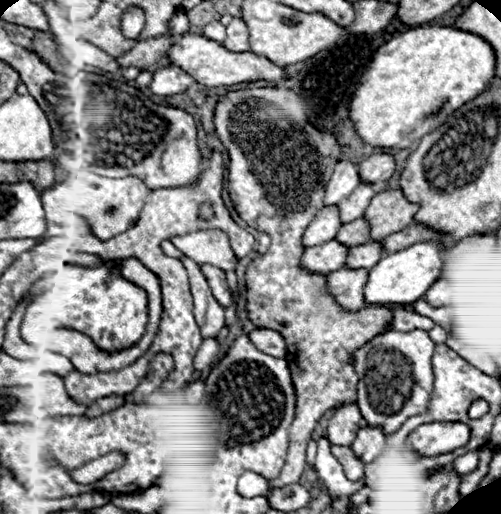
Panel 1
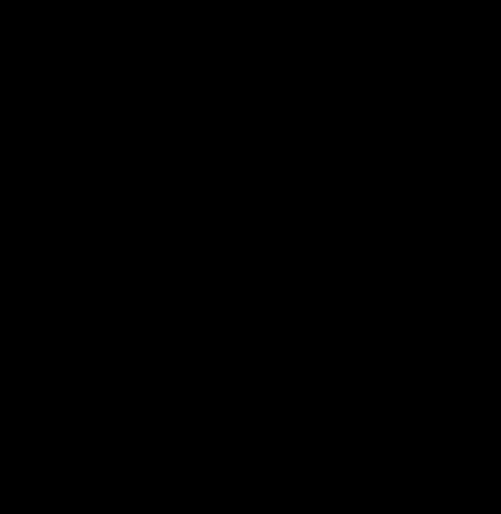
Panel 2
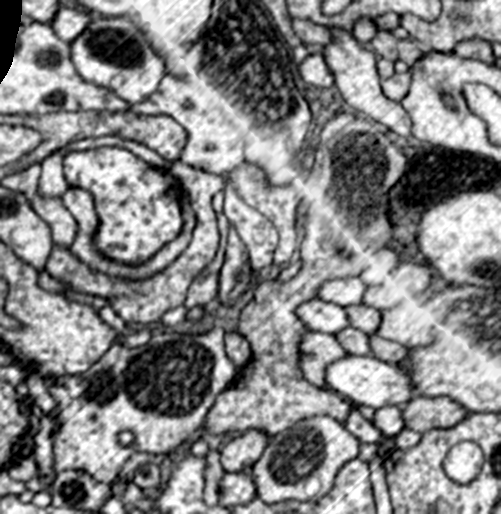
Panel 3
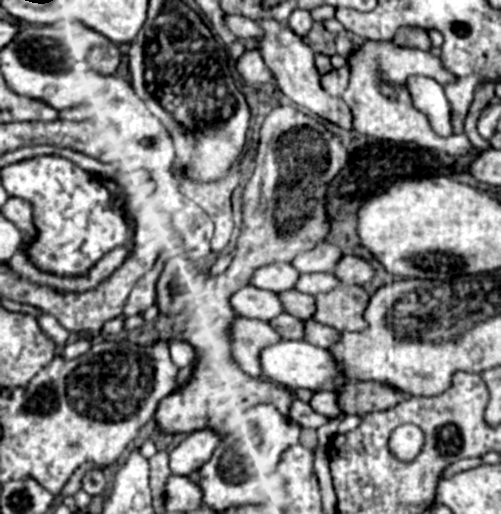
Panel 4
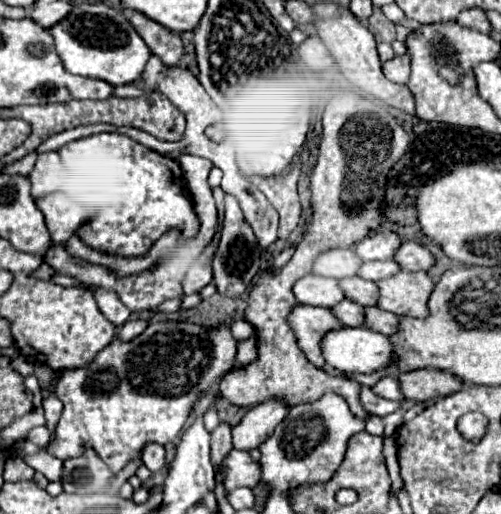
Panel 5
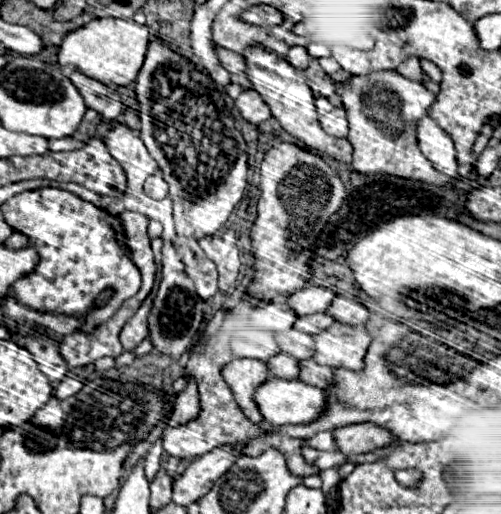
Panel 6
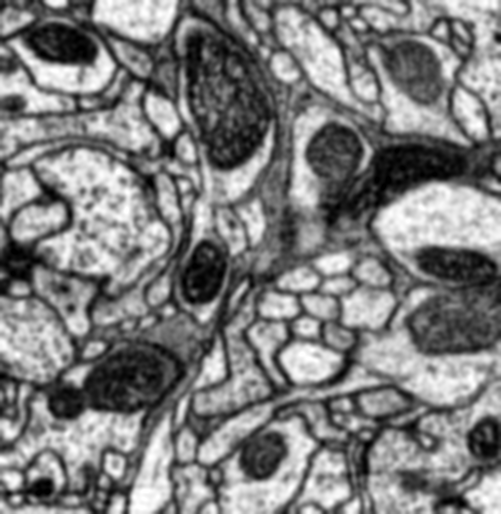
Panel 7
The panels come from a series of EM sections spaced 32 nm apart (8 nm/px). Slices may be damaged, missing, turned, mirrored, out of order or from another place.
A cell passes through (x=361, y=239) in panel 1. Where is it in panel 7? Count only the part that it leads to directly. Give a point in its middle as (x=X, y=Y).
(x=324, y=308)

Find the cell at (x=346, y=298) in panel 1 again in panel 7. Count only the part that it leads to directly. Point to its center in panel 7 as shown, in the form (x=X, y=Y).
(x=267, y=338)

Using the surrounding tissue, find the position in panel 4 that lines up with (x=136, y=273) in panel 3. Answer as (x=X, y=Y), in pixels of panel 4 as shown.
(x=77, y=281)

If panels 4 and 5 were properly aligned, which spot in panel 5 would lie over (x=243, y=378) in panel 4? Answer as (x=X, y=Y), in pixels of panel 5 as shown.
(x=311, y=365)

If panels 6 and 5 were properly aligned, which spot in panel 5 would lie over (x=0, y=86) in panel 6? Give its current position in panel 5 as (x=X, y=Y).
(x=62, y=31)

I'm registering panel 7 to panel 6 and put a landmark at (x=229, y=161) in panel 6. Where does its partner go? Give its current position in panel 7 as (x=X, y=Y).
(x=260, y=123)

